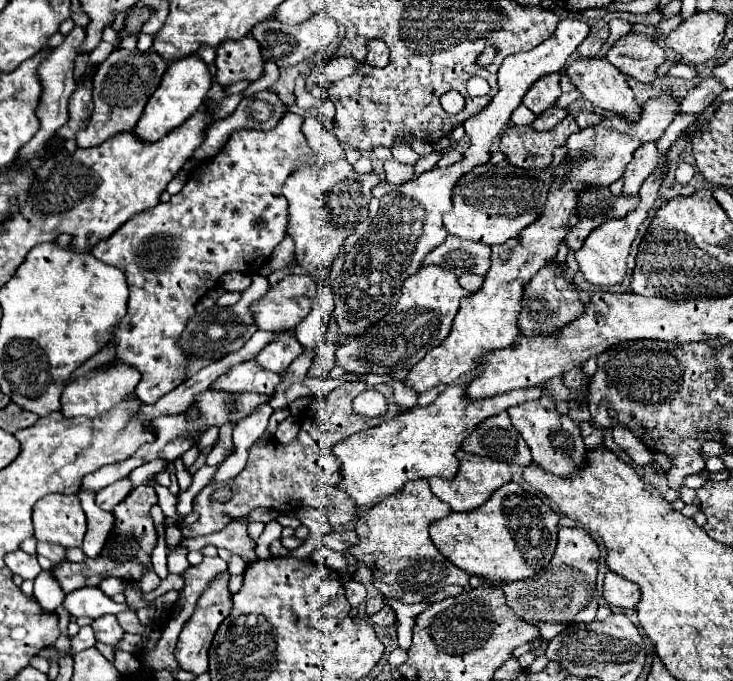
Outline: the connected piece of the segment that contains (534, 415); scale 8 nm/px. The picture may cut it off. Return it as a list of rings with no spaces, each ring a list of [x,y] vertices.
[[[544,389],[542,399],[538,401],[528,401],[518,407],[510,407],[508,411],[514,427],[520,431],[522,439],[528,443],[532,451],[532,461],[542,467],[548,473],[554,473],[556,477],[568,479],[572,477],[578,469],[586,467],[586,445],[580,435],[580,427],[570,419],[564,417],[556,411],[556,403],[552,401],[550,393]]]

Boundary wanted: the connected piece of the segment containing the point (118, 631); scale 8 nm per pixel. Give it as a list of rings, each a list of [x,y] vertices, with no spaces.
[[[104,615],[104,617],[94,619],[92,629],[94,629],[96,641],[108,643],[108,645],[112,645],[112,647],[114,647],[114,645],[122,639],[122,635],[124,635],[122,627],[120,627],[118,621],[116,621],[116,615]]]

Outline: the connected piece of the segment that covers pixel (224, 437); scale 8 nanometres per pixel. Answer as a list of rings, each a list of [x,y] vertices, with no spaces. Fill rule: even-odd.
[[[228,422],[220,428],[218,442],[206,456],[206,465],[220,464],[228,457],[230,449],[234,445],[232,440],[234,427],[234,423]]]

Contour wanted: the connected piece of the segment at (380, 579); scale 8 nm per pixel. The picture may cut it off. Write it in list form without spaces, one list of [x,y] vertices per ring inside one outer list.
[[[426,479],[410,481],[404,491],[388,495],[356,521],[358,543],[346,553],[354,555],[356,561],[364,563],[372,571],[372,585],[382,593],[382,597],[394,597],[402,603],[420,603],[448,585],[466,587],[470,575],[442,557],[428,537],[430,523],[450,513],[450,505],[436,499]]]

